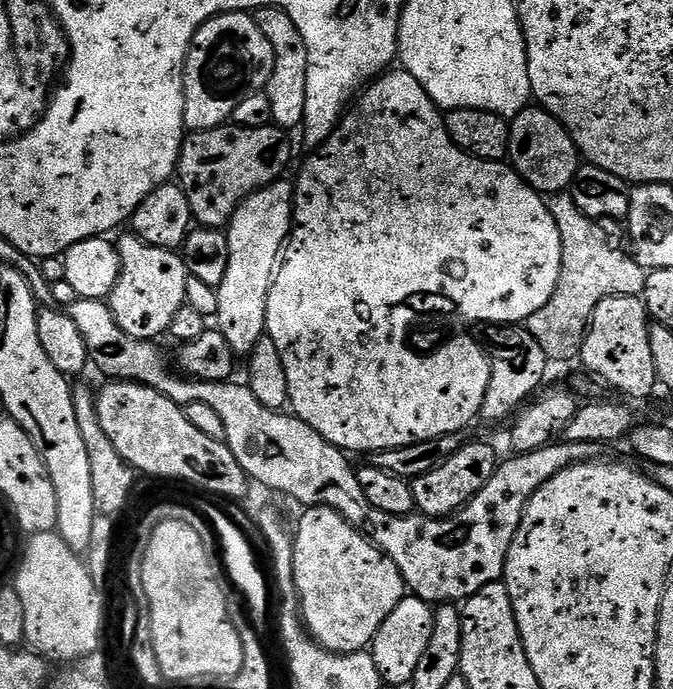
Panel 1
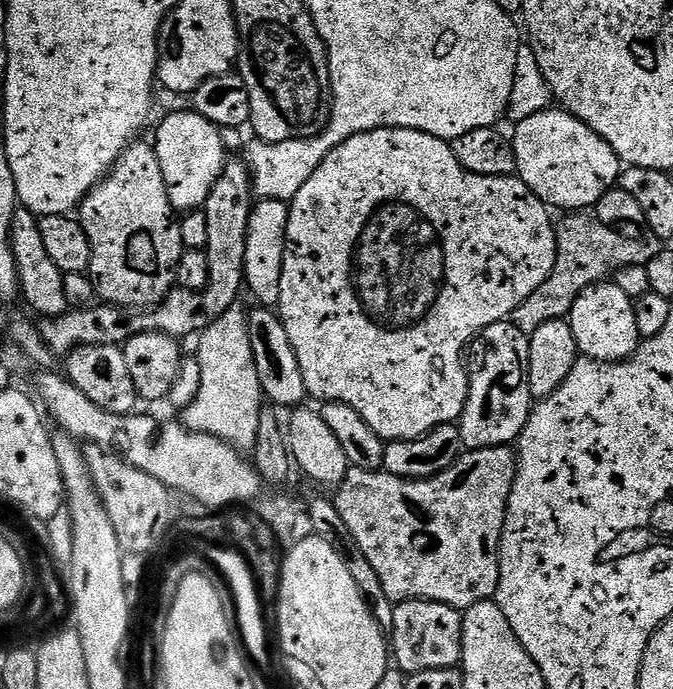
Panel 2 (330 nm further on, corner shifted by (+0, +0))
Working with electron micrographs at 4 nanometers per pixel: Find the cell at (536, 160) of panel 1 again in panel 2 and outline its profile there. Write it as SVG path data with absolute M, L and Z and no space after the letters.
M563 110L539 112L515 125L516 133L511 133L512 149L516 155L515 175L538 199L553 209L588 210L596 205L612 188L617 187L622 165L618 154L590 126L583 124L577 116Z

